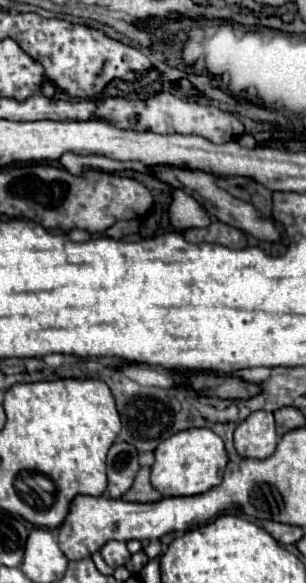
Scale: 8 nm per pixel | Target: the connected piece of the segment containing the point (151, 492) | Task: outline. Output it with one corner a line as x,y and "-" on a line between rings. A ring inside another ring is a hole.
147,466
141,468
135,478
135,484
129,488
129,492
123,498
127,502
159,502
163,496
159,490
153,488
149,476
151,476
151,470

